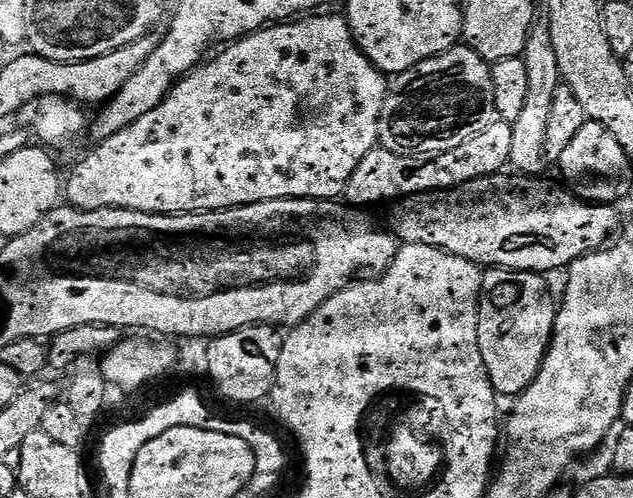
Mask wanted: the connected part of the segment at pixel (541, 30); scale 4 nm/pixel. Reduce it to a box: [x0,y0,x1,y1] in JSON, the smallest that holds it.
[509,19,562,178]

